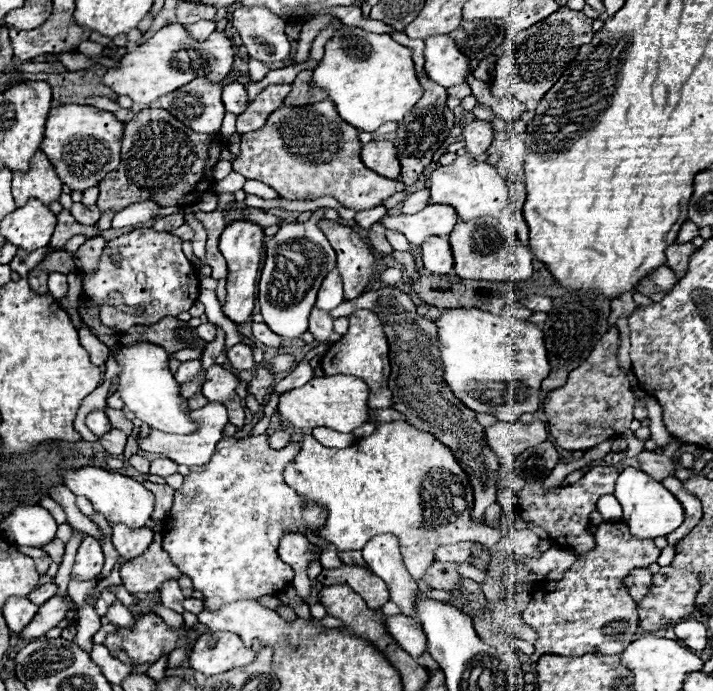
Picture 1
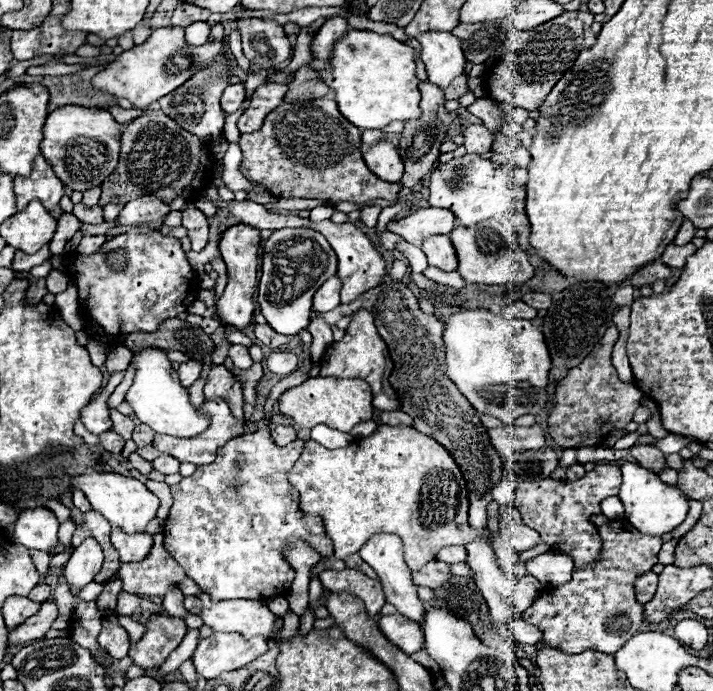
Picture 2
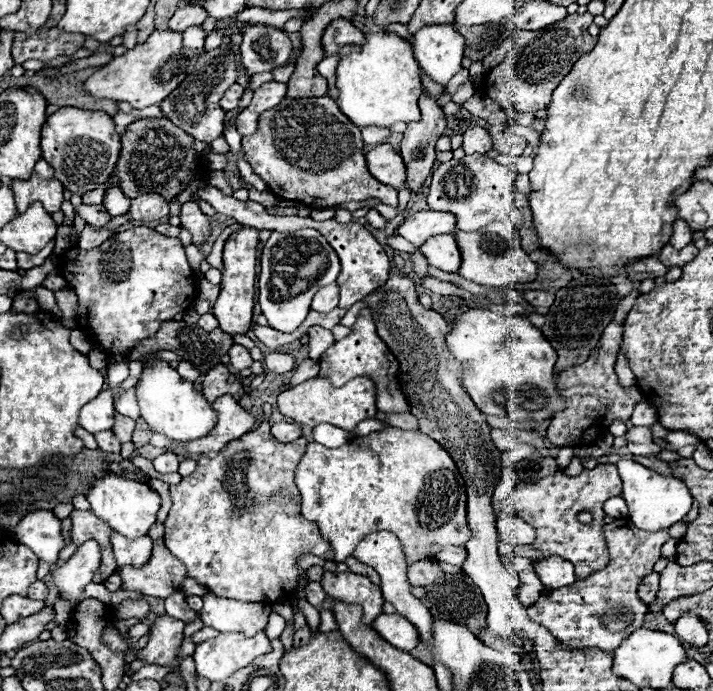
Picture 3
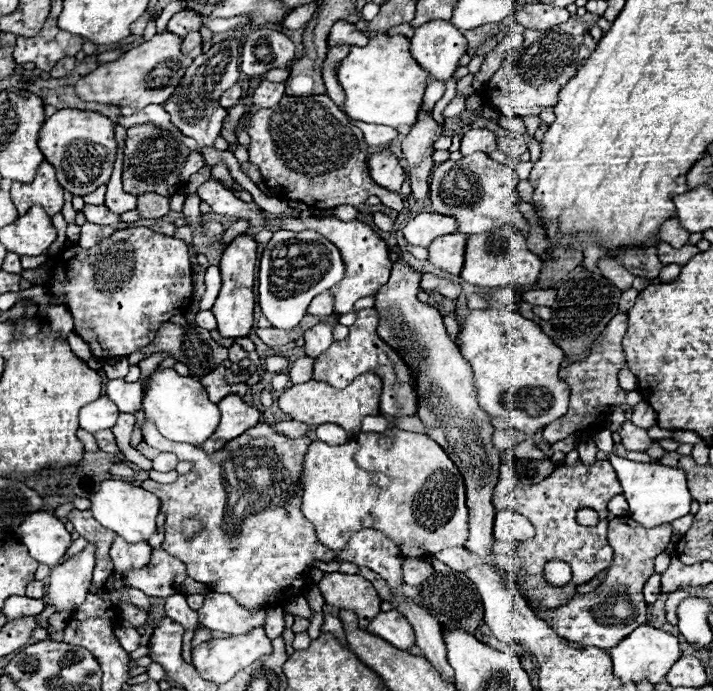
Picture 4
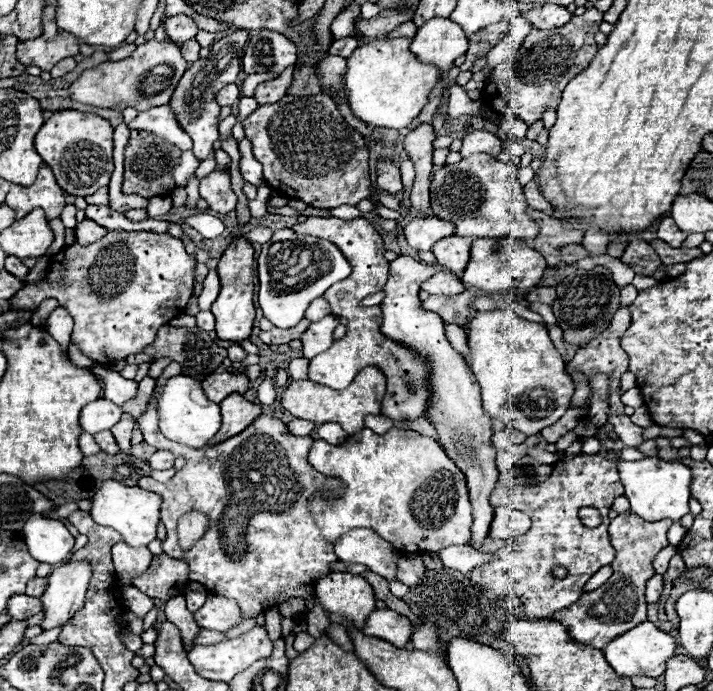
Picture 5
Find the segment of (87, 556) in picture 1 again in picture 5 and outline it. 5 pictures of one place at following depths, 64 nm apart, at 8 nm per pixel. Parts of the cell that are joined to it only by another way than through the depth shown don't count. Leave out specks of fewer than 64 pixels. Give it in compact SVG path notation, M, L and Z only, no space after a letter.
M86 560L68 562L68 564L62 564L56 570L52 570L52 574L48 576L48 588L46 588L44 596L40 598L42 604L44 604L44 612L46 612L46 616L42 620L44 630L56 628L56 626L66 624L68 620L72 620L72 616L78 612L78 608L84 606L90 578L92 578L92 568Z

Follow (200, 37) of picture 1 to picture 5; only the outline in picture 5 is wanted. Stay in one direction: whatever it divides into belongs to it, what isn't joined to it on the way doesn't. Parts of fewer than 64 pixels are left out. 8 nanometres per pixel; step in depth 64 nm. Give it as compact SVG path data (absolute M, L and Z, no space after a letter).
M196 38L188 40L182 44L182 56L188 60L188 62L194 62L198 58L198 52L200 52L200 44L196 42Z

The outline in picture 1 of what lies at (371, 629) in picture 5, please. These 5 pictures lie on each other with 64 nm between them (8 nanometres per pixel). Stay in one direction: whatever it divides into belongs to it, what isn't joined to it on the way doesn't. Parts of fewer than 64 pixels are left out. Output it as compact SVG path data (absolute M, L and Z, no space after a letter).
M398 614L398 616L388 616L386 618L388 632L398 640L398 644L412 656L418 658L420 654L426 652L426 634L416 618Z

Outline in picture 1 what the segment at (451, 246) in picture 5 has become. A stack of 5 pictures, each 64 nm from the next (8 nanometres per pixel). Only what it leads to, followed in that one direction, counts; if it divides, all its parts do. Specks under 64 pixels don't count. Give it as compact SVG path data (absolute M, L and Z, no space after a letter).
M430 236L422 244L422 254L424 254L424 268L434 274L450 274L454 268L452 252L448 240L440 236Z

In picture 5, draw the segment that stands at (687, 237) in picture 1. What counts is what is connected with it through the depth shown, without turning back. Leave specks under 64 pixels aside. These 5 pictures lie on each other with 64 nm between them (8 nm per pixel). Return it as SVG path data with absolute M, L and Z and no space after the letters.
M666 216L666 218L660 222L658 238L664 240L666 244L670 244L670 246L682 246L682 242L686 240L686 234L680 232L680 228L676 228L676 222L674 222L670 216Z

